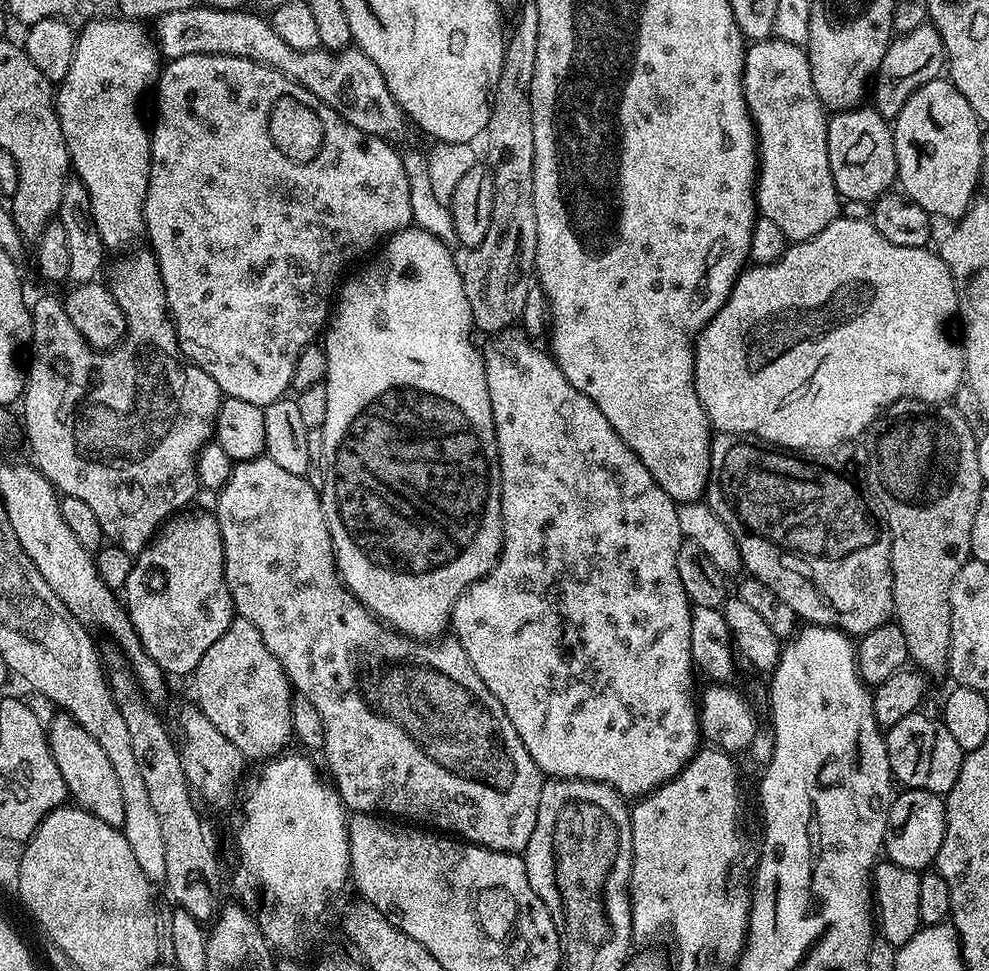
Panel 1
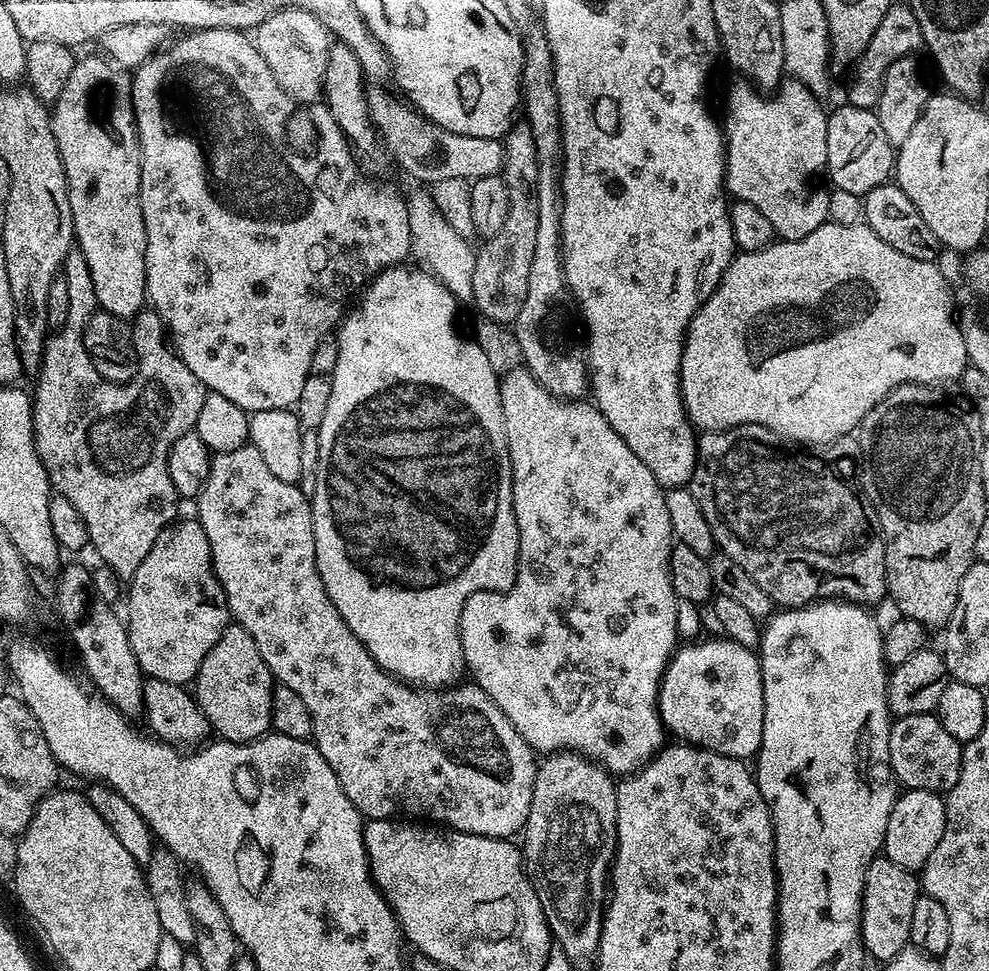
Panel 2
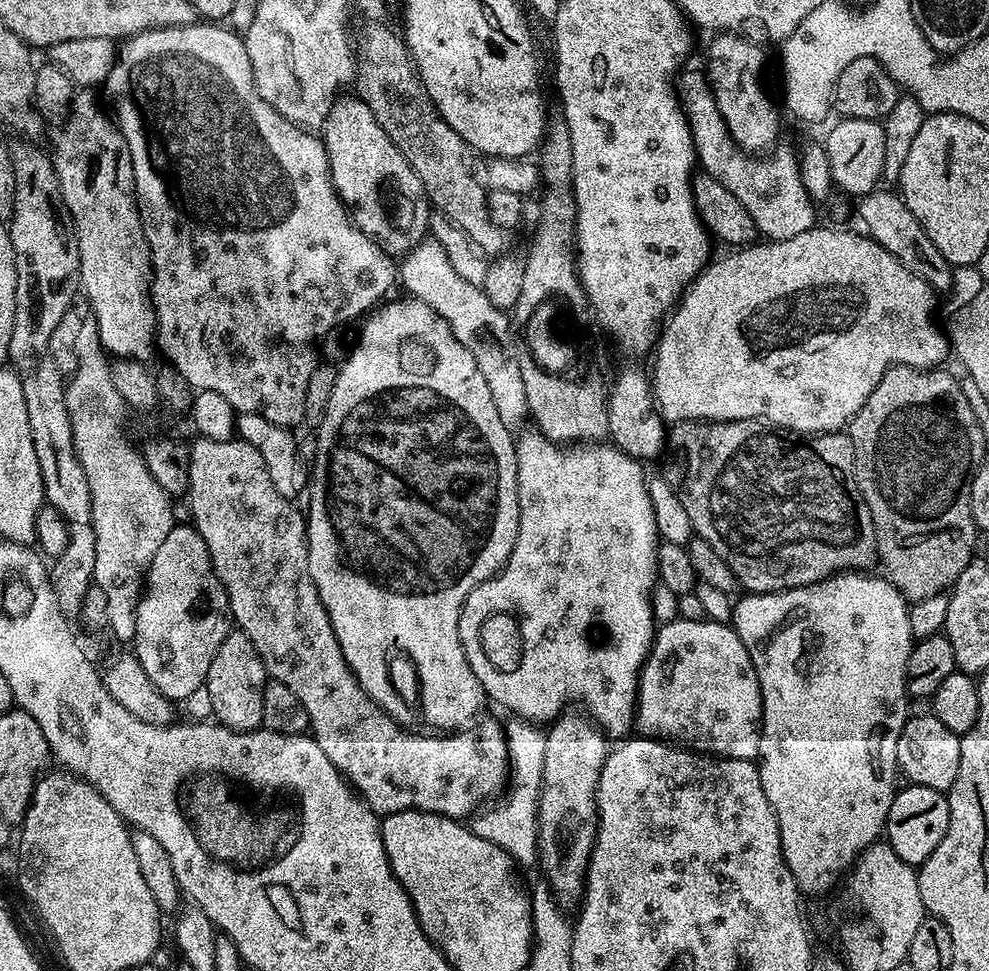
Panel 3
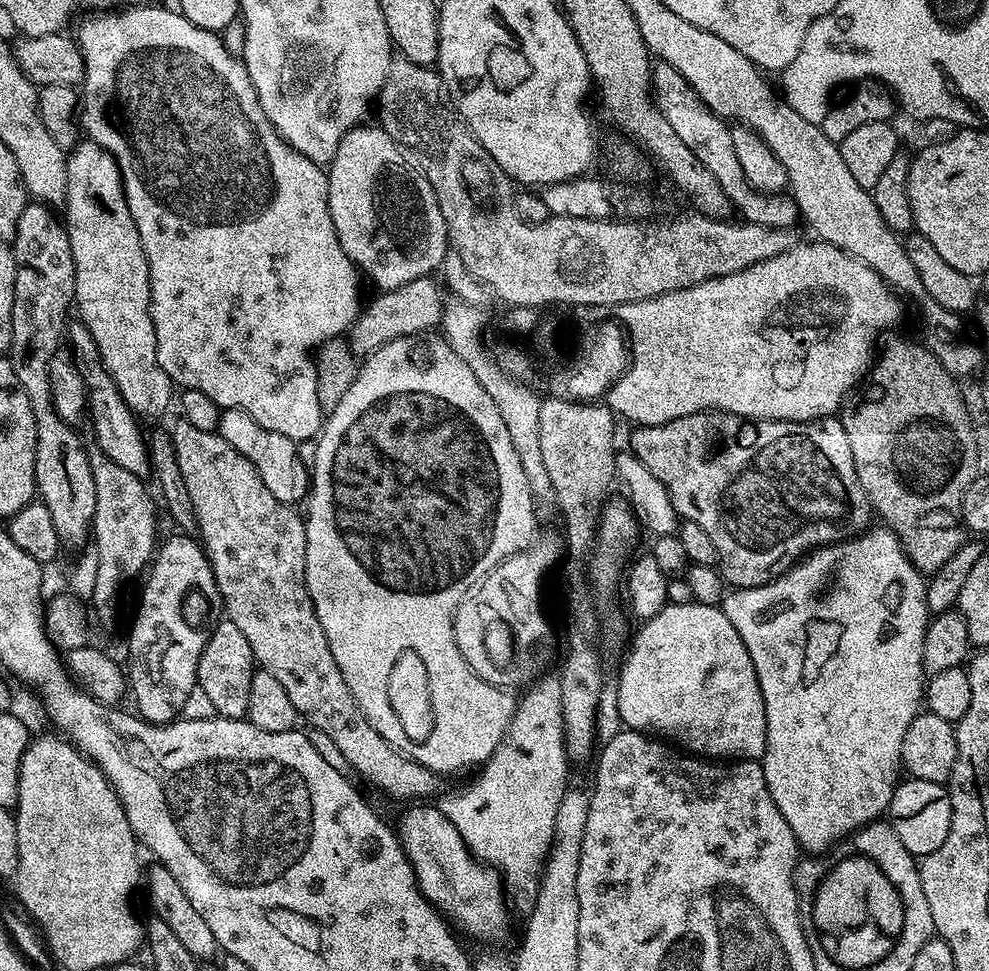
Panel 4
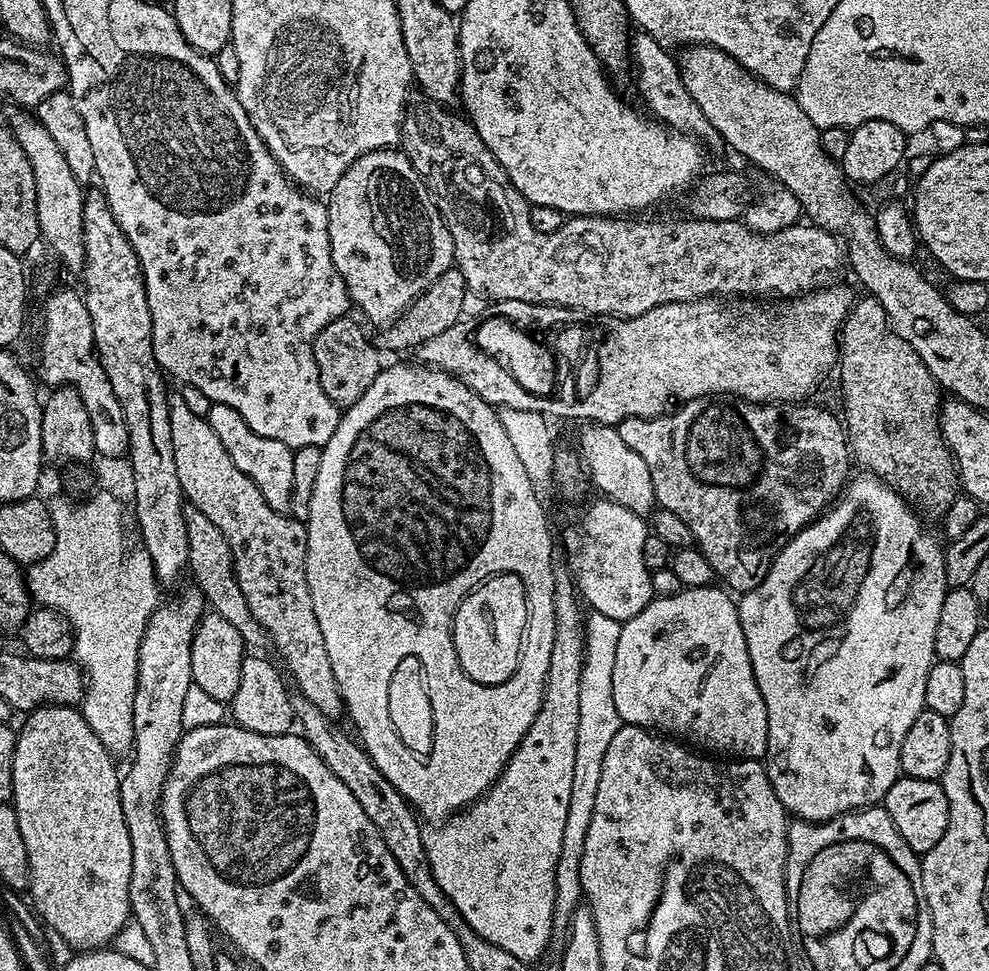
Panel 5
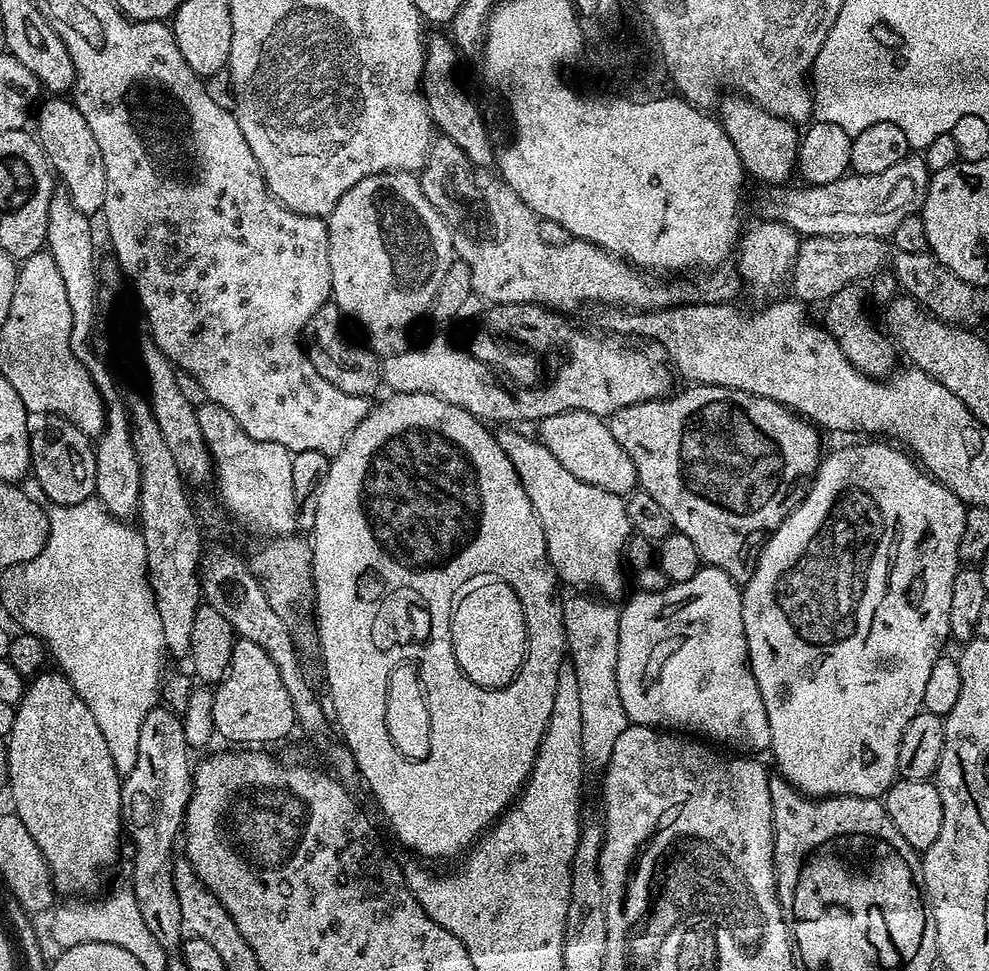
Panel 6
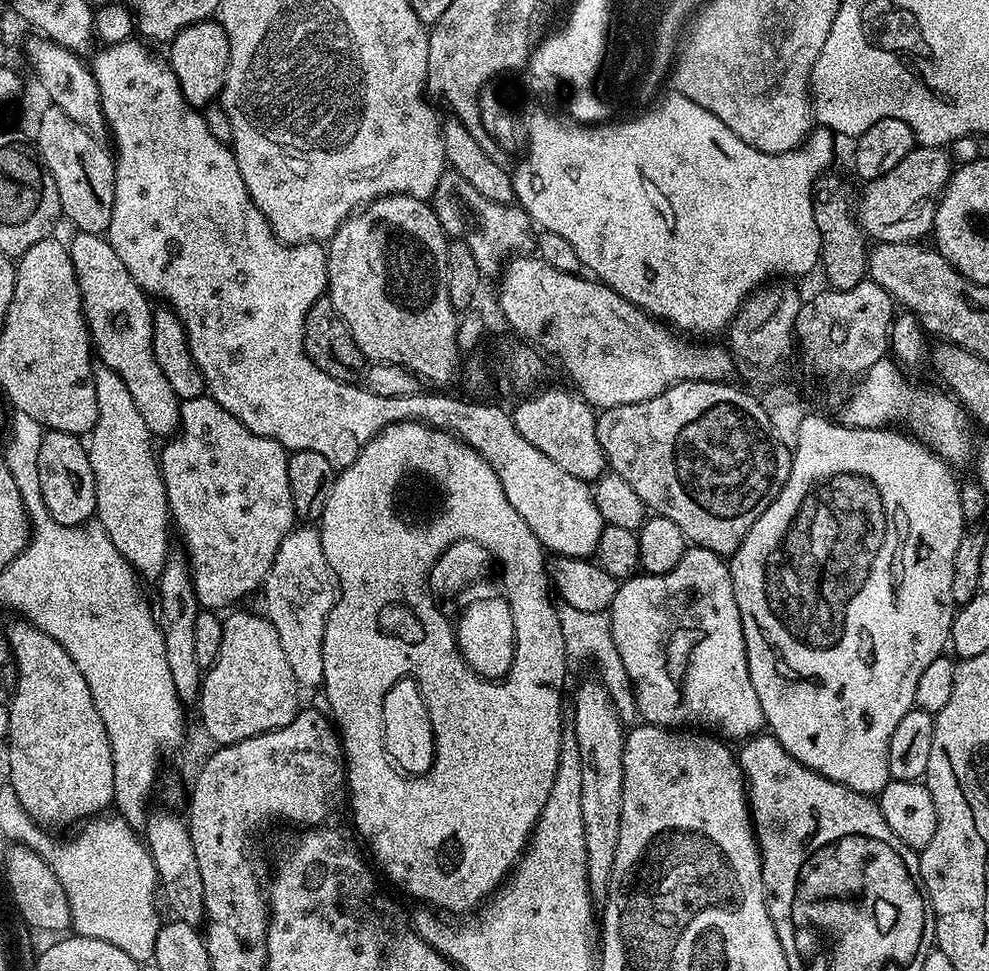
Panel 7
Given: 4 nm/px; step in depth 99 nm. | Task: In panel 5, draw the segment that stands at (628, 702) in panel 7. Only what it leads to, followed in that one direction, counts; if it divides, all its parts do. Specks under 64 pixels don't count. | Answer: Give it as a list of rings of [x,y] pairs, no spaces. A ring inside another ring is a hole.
[[[593,611],[585,619],[584,662],[579,680],[578,743],[574,745],[574,778],[570,785],[566,830],[562,833],[562,854],[558,856],[558,870],[554,876],[554,924],[560,930],[567,929],[574,910],[582,904],[582,850],[586,850],[586,834],[590,830],[590,818],[594,818],[594,801],[598,795],[598,782],[602,778],[602,758],[606,758],[610,741],[622,727],[613,694],[614,663],[621,626],[621,621]]]

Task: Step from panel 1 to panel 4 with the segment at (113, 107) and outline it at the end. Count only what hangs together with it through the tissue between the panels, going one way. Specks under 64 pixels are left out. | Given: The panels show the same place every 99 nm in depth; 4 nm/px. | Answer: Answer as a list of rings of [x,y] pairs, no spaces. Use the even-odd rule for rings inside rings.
[[[87,138],[81,139],[76,147],[67,153],[68,158],[68,177],[66,178],[66,198],[62,205],[62,220],[68,230],[70,238],[70,250],[74,254],[74,270],[76,271],[76,298],[74,301],[75,311],[80,311],[78,316],[79,323],[87,326],[90,334],[94,338],[94,346],[98,346],[98,354],[102,358],[105,370],[110,374],[110,378],[118,386],[118,390],[122,394],[122,398],[126,402],[126,406],[130,406],[130,410],[141,421],[156,420],[168,408],[168,403],[173,403],[174,385],[172,379],[166,374],[166,370],[162,370],[162,366],[158,366],[158,354],[156,353],[156,335],[154,334],[154,322],[152,321],[152,291],[150,290],[150,270],[148,269],[148,259],[142,250],[142,238],[138,238],[138,226],[134,226],[134,218],[130,214],[130,206],[124,197],[124,183],[122,182],[122,174],[120,167],[114,157],[102,146],[98,146],[92,140]]]

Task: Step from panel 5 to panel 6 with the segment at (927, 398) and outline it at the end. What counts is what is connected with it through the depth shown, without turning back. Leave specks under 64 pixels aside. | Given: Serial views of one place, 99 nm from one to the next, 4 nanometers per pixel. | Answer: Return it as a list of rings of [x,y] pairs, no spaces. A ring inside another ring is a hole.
[[[863,283],[847,284],[842,290],[838,290],[838,294],[834,294],[831,300],[827,301],[825,308],[828,309],[824,312],[822,323],[838,342],[842,354],[846,354],[846,358],[854,367],[867,376],[884,378],[897,367],[898,348],[891,335],[885,334],[883,331],[880,333],[876,329],[871,314],[864,309],[868,296],[870,300],[869,289]]]

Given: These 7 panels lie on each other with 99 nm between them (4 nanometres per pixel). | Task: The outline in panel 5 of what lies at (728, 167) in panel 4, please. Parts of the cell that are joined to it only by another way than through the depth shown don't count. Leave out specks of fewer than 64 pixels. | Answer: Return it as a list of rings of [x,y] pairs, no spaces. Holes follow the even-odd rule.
[[[640,30],[637,33],[630,40],[630,60],[633,65],[636,63],[636,88],[640,91],[641,98],[648,103],[647,111],[675,131],[687,132],[689,136],[699,140],[705,149],[723,149],[725,143],[718,130],[714,130],[714,126],[706,122],[706,114],[702,114],[702,110],[698,110],[698,102],[690,98],[690,90],[686,90],[684,85],[677,57],[672,57],[668,53],[671,51],[649,32]]]

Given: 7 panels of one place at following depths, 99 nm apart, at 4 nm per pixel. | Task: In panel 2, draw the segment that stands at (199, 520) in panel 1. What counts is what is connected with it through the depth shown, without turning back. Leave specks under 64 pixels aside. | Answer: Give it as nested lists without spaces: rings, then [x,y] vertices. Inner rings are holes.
[[[177,519],[158,534],[154,546],[150,546],[150,554],[142,558],[142,566],[138,566],[127,581],[126,598],[127,594],[128,641],[138,658],[141,672],[145,677],[161,679],[162,682],[191,685],[202,666],[202,658],[210,654],[210,646],[222,638],[230,623],[228,599],[212,568],[210,542],[206,542],[206,530],[202,530],[199,519]]]

